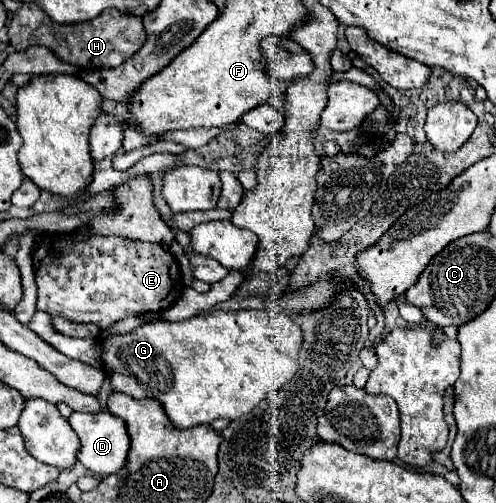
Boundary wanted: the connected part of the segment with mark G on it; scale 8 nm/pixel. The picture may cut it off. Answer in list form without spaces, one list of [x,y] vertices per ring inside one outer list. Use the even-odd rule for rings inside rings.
[[[238,310],[238,312],[214,312],[208,316],[192,316],[188,320],[182,322],[152,322],[152,324],[144,324],[134,328],[132,332],[124,334],[124,336],[110,336],[106,340],[102,340],[104,344],[104,370],[106,374],[112,376],[112,390],[114,392],[126,392],[132,398],[156,398],[158,402],[162,402],[168,418],[172,420],[172,424],[176,428],[192,428],[198,424],[208,424],[216,418],[240,418],[244,414],[250,414],[266,396],[270,396],[272,392],[280,390],[286,382],[290,382],[290,378],[296,374],[298,370],[298,352],[302,348],[302,330],[298,324],[292,322],[290,316],[286,316],[284,312],[274,312],[274,310]]]

